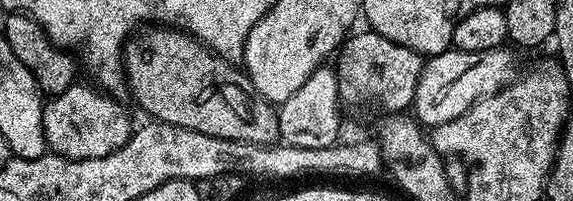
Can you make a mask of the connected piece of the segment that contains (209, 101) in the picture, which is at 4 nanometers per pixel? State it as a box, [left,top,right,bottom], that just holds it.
[123,29,280,145]

